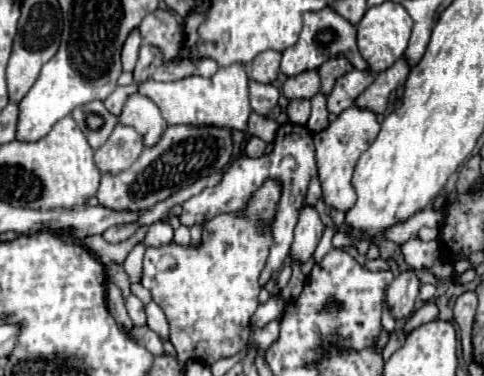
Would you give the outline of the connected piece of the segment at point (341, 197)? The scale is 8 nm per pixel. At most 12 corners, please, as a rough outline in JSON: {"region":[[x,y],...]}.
{"region":[[356,106],[314,132],[316,170],[328,208],[356,202],[352,172],[380,132]]}

